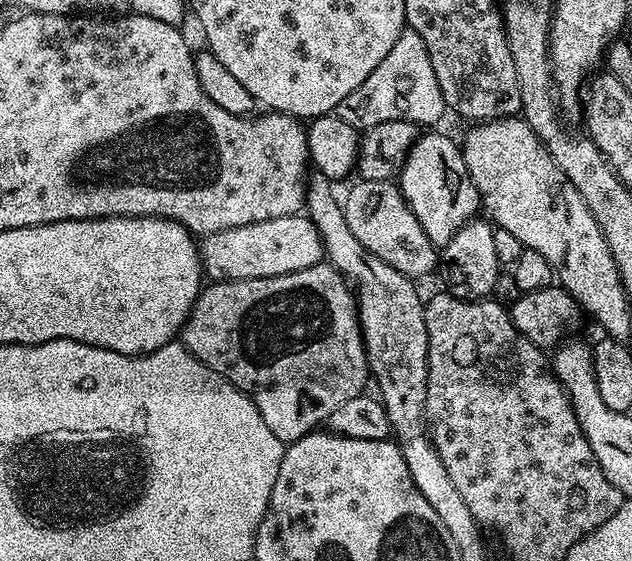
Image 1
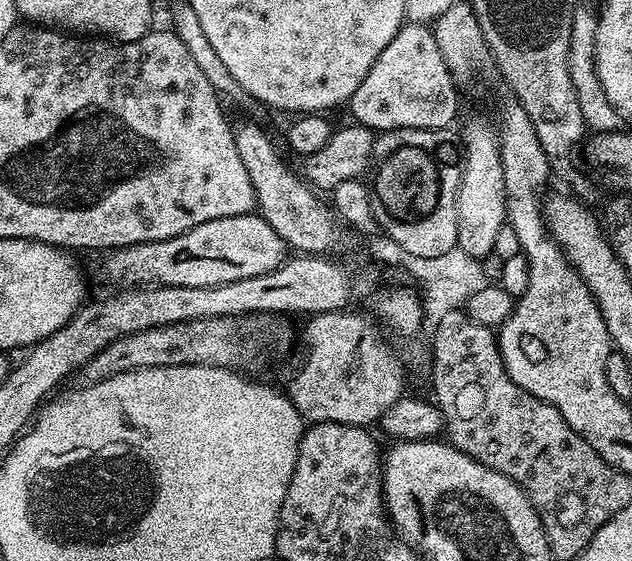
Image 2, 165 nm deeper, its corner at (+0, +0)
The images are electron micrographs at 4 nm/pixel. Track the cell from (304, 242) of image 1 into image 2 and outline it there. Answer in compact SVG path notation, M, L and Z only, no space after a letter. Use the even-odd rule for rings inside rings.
M259 214L214 218L194 226L169 240L155 240L145 244L132 244L129 248L117 248L109 251L104 260L104 276L116 286L222 286L226 282L238 282L238 278L254 278L254 274L266 274L289 259L288 244L274 234L270 226Z

